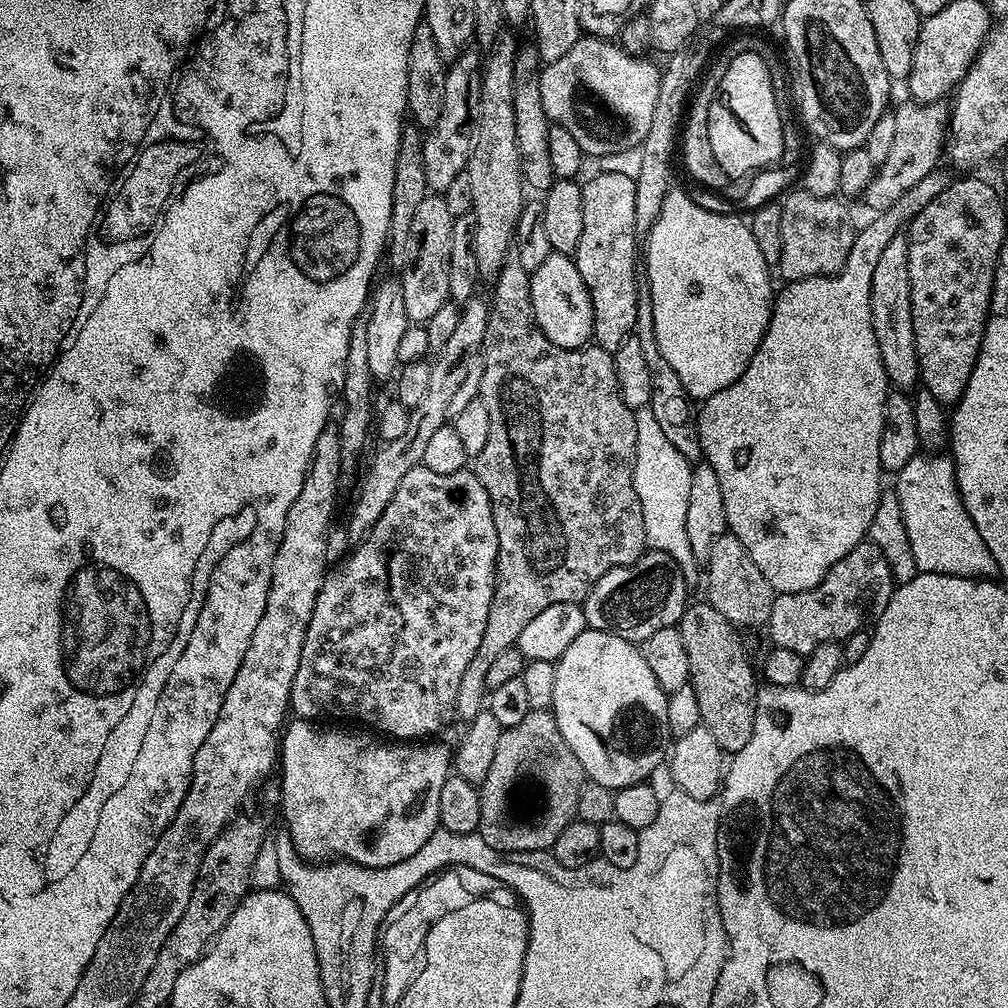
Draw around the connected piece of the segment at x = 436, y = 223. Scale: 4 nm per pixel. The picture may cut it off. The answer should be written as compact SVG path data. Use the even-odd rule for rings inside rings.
M427 194L412 208L408 232L416 243L416 253L399 277L402 299L409 321L427 322L450 300L450 230L454 217L446 206L443 195Z

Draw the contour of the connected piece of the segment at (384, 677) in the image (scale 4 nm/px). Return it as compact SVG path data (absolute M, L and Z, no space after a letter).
M423 466L410 470L402 478L402 486L390 498L390 506L382 510L382 518L374 522L368 535L355 545L352 557L341 572L329 571L320 587L314 610L310 614L310 626L306 626L306 638L302 642L302 658L298 658L298 674L294 674L290 708L299 719L319 721L319 716L345 716L348 720L361 720L377 733L396 742L416 742L421 738L432 738L444 728L444 720L453 719L458 685L462 674L470 666L470 658L482 642L486 630L486 618L490 614L490 602L494 598L496 585L496 559L498 558L498 530L494 530L492 499L475 471L465 470L454 474L434 474L434 470Z

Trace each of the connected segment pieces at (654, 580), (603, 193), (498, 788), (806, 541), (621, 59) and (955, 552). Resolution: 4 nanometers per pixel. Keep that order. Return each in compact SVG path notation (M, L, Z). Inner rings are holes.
M645 551L633 564L615 568L606 573L582 602L588 627L614 634L623 640L639 642L663 628L679 625L684 609L690 603L690 586L684 581L684 572L670 558L670 554Z
M597 171L595 175L582 188L582 238L578 238L574 259L578 274L582 274L582 282L586 282L594 310L592 335L595 347L615 354L635 326L635 264L638 261L634 224L636 181L612 172Z
M533 710L518 722L518 726L501 731L498 738L498 751L494 754L494 763L486 782L479 785L482 818L479 833L499 852L542 852L550 850L562 834L566 825L572 823L578 806L578 790L586 777L574 750L566 746L566 738L558 730L558 722L551 711ZM516 776L536 776L535 783L544 784L538 794L540 800L540 824L533 828L516 828L516 816L508 812L508 799L517 795L512 788Z
M898 203L892 208L888 208L882 213L873 215L872 221L865 228L861 227L856 233L856 241L850 250L850 254L846 258L843 268L834 276L811 276L805 280L794 280L783 285L784 289L777 291L774 296L772 306L772 317L768 323L766 334L762 338L762 342L758 346L758 350L754 354L754 358L750 358L750 362L746 366L746 370L737 378L730 386L726 386L726 390L718 390L718 394L707 396L699 405L698 411L695 413L697 434L700 437L701 450L703 459L714 470L714 474L718 474L718 482L722 485L722 502L726 502L726 518L728 519L728 532L737 536L738 541L742 542L750 557L754 560L762 575L766 578L772 587L773 593L781 592L801 592L802 590L810 590L814 586L818 586L822 582L822 578L826 578L826 574L830 570L830 566L834 566L834 562L838 562L842 558L846 558L846 554L850 554L850 550L854 550L854 546L865 543L870 526L874 522L874 510L878 510L878 502L882 495L882 487L880 488L880 476L882 477L882 469L880 467L880 459L878 458L878 442L882 438L882 430L884 429L884 403L890 391L888 375L882 366L882 354L878 354L878 338L874 338L874 326L872 325L872 315L870 314L870 282L872 275L878 263L878 258L882 254L882 250L886 250L886 246L894 237L901 235L902 229L906 224L906 216L904 220L903 203Z
M581 35L578 42L574 42L574 46L570 46L570 50L566 50L566 54L562 54L562 58L558 58L554 62L544 64L540 70L541 96L542 104L552 124L561 124L566 130L570 130L570 134L574 134L578 146L582 146L585 154L592 158L599 158L604 155L618 154L620 151L630 151L639 149L643 140L646 138L647 131L650 129L650 122L653 121L654 106L657 105L659 82L661 78L661 69L648 61L644 56L631 56L628 51L621 48L615 39L605 38L602 36Z
M917 454L910 458L910 462L906 462L906 466L902 466L900 472L895 473L894 480L894 491L898 498L898 506L902 506L902 522L906 526L906 538L910 538L910 554L914 554L917 573L946 574L975 580L999 577L998 562L994 562L994 554L986 546L982 534L978 534L964 500L960 497L956 485L956 466L951 455Z

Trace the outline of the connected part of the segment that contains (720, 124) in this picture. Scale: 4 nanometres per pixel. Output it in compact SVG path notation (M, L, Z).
M738 52L731 57L729 64L723 65L724 73L716 91L714 102L710 102L710 146L714 150L714 158L718 158L718 166L726 170L731 178L738 175L750 175L767 169L779 161L783 152L783 126L775 105L777 89L772 83L773 69L768 69L765 57L758 52Z

